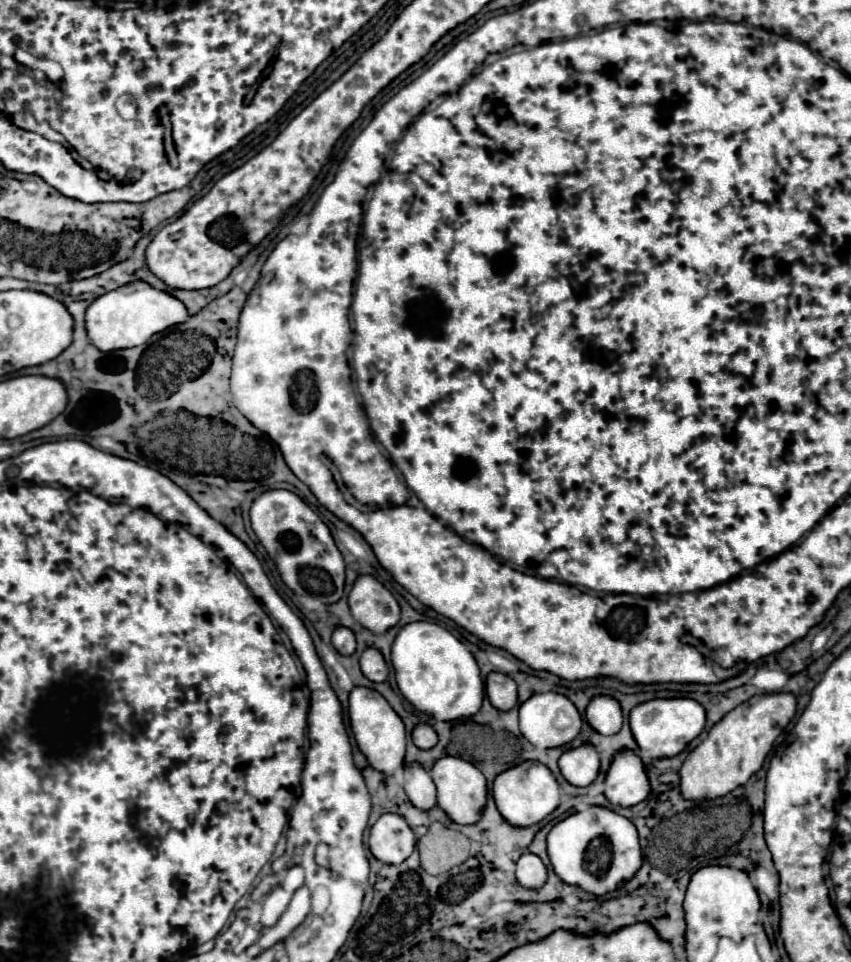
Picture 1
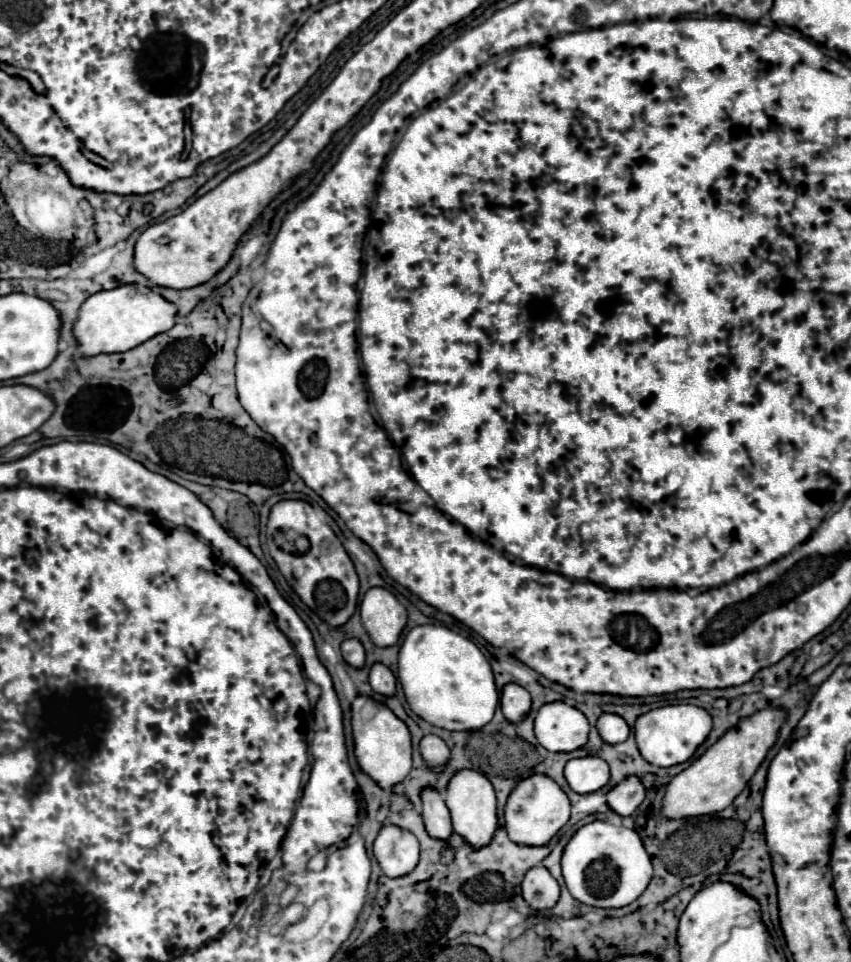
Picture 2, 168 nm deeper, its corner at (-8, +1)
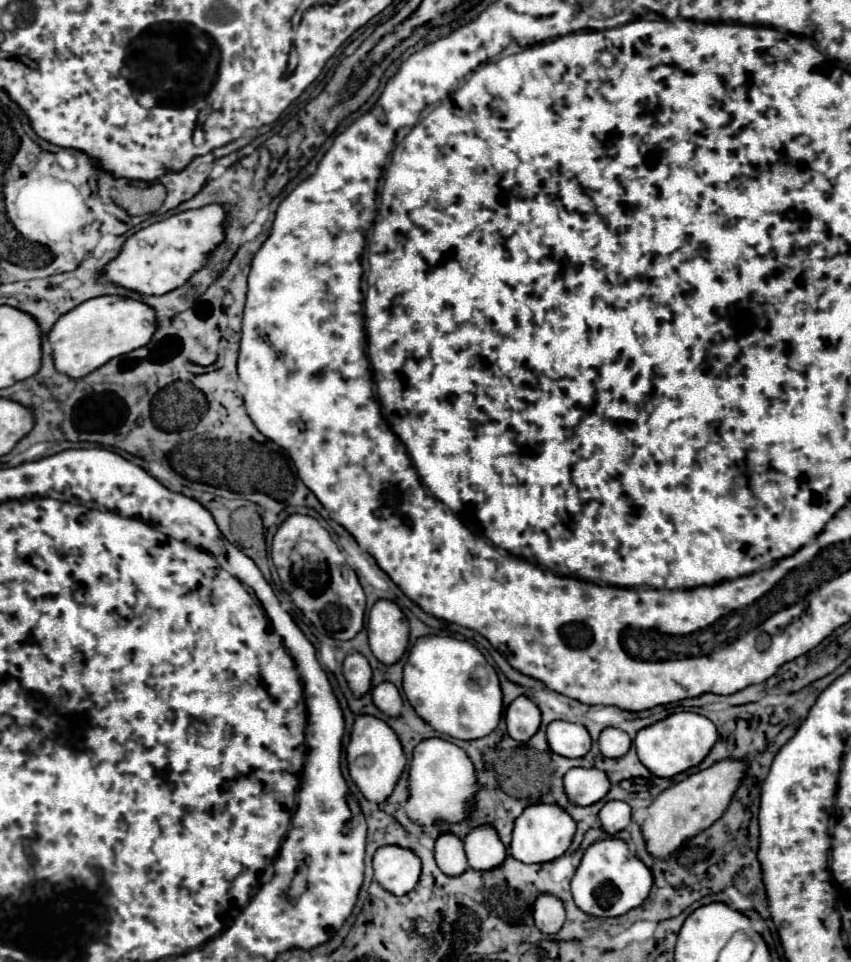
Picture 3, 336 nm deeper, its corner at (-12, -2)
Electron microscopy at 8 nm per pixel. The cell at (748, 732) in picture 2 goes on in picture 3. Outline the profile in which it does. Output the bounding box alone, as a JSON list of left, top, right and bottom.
[641,760,747,860]

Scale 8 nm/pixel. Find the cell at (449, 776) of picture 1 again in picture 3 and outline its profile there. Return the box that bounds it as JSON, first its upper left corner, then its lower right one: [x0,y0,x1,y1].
[465,826,507,872]

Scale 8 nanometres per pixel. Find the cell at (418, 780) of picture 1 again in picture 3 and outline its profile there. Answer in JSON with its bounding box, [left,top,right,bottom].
[435,834,469,876]

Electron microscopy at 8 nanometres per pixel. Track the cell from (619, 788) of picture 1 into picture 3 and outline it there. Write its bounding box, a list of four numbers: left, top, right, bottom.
[599,800,631,834]

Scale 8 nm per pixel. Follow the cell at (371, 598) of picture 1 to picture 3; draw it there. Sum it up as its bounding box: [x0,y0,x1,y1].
[369,600,409,664]

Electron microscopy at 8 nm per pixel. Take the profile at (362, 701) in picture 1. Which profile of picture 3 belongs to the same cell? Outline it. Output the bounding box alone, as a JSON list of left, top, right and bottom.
[347,716,405,804]

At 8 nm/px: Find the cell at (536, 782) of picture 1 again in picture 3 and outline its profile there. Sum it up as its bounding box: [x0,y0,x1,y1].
[509,804,575,864]

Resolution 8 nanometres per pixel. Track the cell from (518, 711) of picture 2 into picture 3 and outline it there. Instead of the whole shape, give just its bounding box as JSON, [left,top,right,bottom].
[505,696,541,742]

